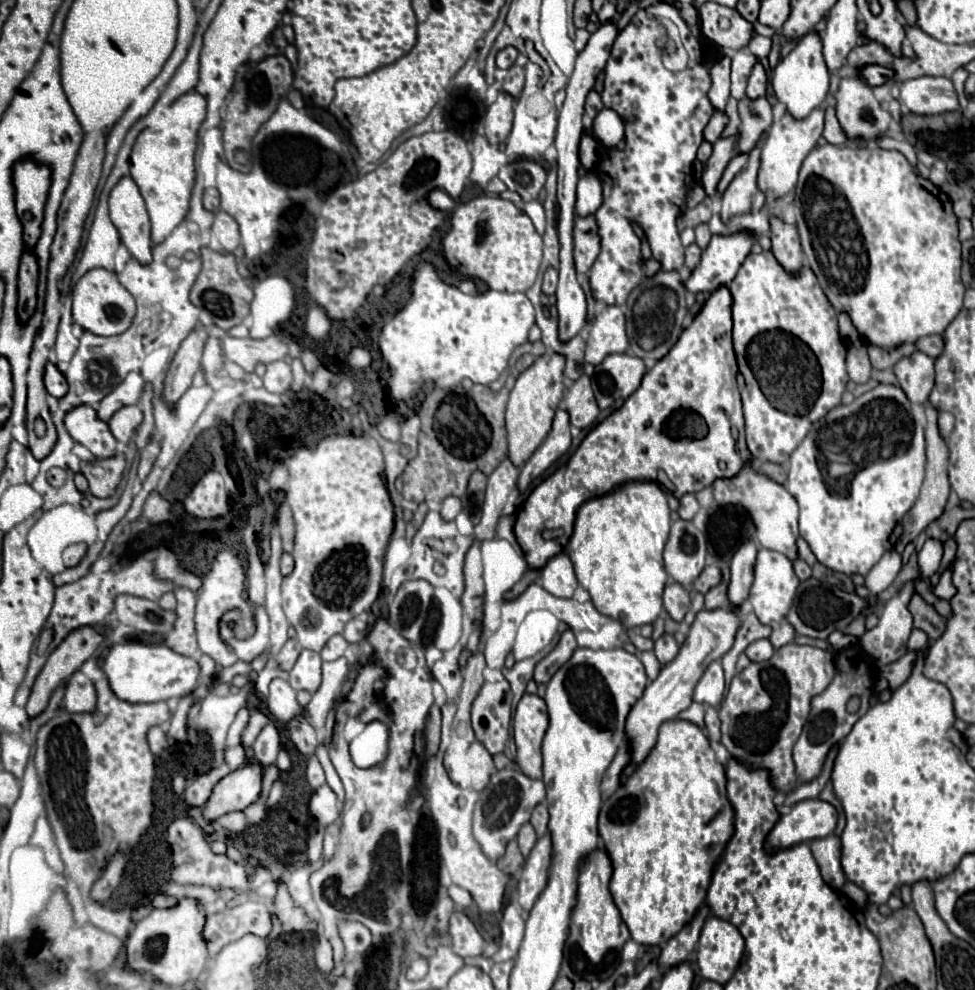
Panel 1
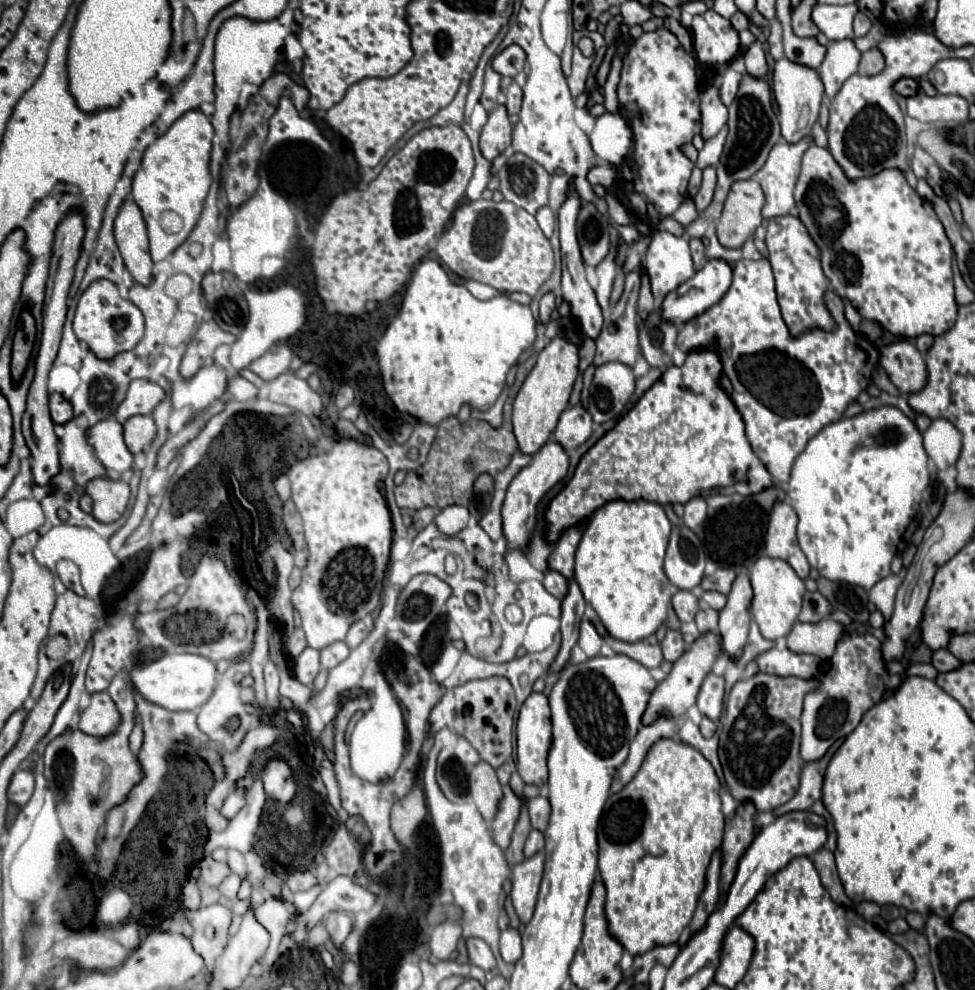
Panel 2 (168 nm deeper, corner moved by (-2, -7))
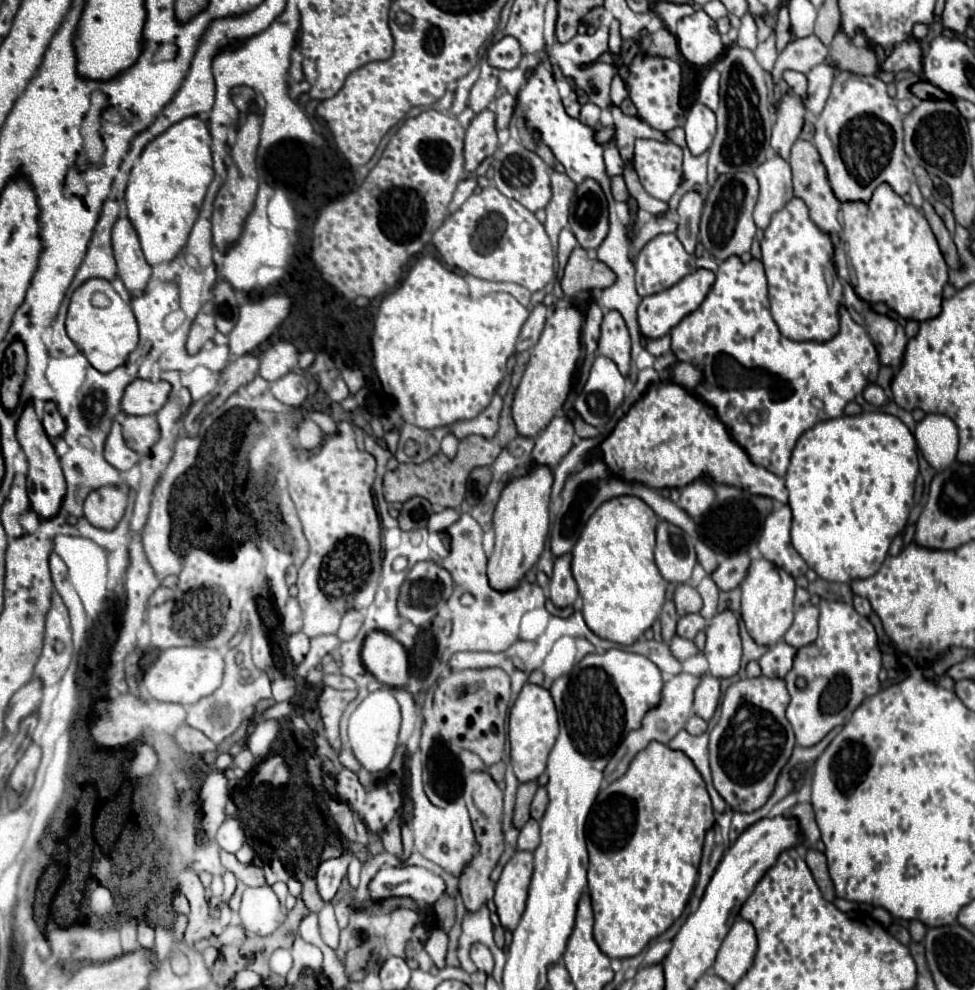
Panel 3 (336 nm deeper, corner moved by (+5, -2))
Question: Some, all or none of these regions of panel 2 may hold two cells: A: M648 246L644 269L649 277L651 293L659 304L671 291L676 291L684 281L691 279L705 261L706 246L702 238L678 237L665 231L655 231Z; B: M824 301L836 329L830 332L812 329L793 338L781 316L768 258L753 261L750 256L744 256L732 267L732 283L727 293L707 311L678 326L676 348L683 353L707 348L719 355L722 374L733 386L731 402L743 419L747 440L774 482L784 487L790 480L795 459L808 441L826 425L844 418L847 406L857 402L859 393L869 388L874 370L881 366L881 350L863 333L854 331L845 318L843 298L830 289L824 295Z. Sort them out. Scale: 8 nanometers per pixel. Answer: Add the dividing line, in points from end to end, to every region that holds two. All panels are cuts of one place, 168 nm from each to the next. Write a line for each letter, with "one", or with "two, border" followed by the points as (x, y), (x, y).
A: two, border (689, 239), (691, 260), (697, 267)
B: one

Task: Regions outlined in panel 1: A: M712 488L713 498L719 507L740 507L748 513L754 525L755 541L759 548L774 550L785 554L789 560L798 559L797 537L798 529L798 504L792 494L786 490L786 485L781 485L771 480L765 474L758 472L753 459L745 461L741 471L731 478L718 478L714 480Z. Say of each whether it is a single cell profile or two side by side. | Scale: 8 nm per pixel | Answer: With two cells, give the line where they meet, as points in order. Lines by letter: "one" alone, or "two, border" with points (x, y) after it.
A: one

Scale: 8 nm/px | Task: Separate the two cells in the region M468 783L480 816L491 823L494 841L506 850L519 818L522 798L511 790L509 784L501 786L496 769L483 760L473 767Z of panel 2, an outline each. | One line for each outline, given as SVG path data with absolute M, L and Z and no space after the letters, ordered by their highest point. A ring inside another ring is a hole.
M481 760L473 767L468 777L471 784L471 795L483 820L493 822L499 809L499 801L503 797L503 788L499 783L496 769Z
M509 784L502 786L503 797L499 801L499 809L491 822L492 835L494 841L501 849L509 847L515 822L519 818L522 798L516 795Z

